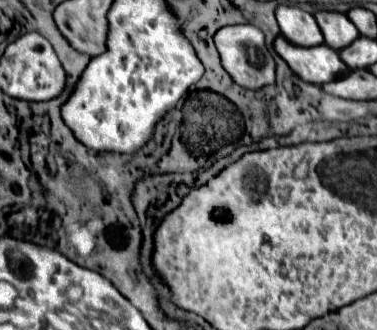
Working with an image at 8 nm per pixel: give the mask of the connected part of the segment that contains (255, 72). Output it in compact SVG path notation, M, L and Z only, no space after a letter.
M225 25L215 37L215 47L221 55L221 63L231 79L245 89L263 89L266 85L275 83L275 61L271 53L265 49L263 33L253 25Z

